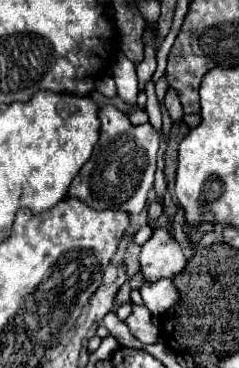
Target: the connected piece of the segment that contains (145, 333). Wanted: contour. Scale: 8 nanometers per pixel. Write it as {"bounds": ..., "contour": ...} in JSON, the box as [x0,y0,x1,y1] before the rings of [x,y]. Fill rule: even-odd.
{"bounds":[125,303,159,343],"contour":[[[133,303],[133,311],[131,311],[131,315],[127,317],[125,323],[139,341],[143,341],[143,343],[157,343],[159,341],[159,329],[153,327],[151,313],[145,305]]]}

